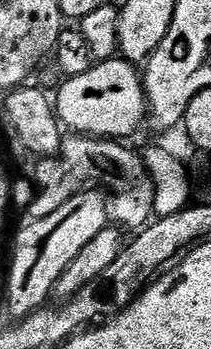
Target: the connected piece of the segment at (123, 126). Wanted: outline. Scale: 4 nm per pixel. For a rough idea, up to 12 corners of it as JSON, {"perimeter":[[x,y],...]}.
{"perimeter":[[113,59],[54,97],[76,135],[128,139],[150,113],[141,70]]}

